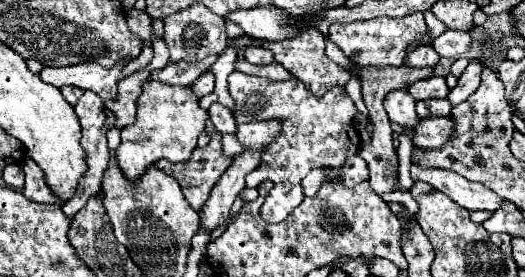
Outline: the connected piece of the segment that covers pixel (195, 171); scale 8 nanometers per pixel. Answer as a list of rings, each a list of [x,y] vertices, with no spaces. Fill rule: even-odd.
[[[209,125],[209,145],[207,147],[196,147],[189,161],[185,163],[169,163],[169,161],[157,161],[157,167],[175,177],[177,183],[183,189],[185,199],[189,205],[203,207],[205,199],[209,199],[209,191],[217,183],[219,175],[227,169],[227,165],[232,163],[233,157],[223,157],[221,155],[221,139],[219,131]],[[181,167],[185,167],[185,183],[181,183]]]

